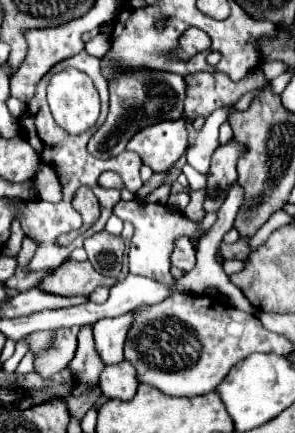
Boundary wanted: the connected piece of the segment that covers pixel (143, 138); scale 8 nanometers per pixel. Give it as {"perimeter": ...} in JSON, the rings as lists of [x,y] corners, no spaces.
{"perimeter":[[[167,120],[147,126],[127,144],[127,150],[137,152],[143,164],[149,166],[153,172],[169,170],[185,154],[185,148],[187,148],[185,120],[173,122]]]}

